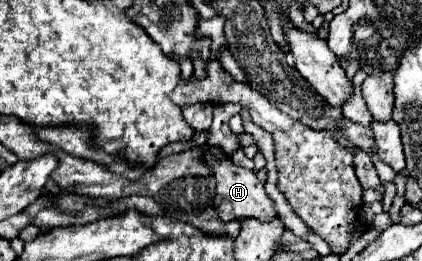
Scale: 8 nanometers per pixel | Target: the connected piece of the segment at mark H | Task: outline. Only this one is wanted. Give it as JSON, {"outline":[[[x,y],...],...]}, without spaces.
{"outline":[[[212,158],[212,170],[214,170],[214,178],[216,178],[216,198],[214,198],[214,206],[216,206],[216,212],[218,216],[224,220],[224,222],[244,222],[248,218],[256,218],[256,220],[274,220],[278,218],[276,210],[274,210],[274,204],[272,200],[268,198],[266,190],[264,190],[264,182],[258,180],[256,172],[254,170],[246,170],[246,168],[240,168],[240,166],[234,166],[230,158],[224,158],[224,160],[216,160]]]}

